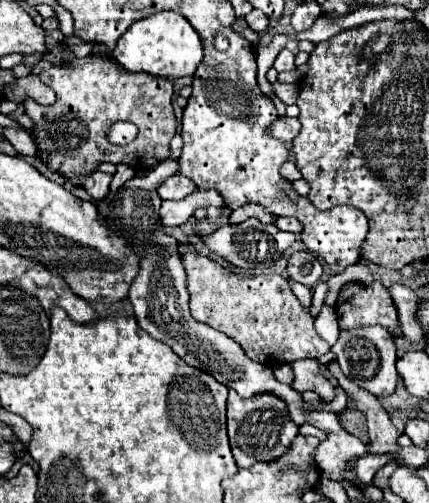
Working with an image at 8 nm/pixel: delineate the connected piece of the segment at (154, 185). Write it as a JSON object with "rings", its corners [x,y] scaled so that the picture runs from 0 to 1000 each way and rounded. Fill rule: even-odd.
{"rings":[[[382,318],[364,334],[345,338],[345,346],[312,350],[280,378],[252,382],[247,394],[224,402],[228,425],[238,429],[247,449],[266,465],[284,469],[298,481],[298,493],[308,489],[308,497],[326,509],[326,537],[298,581],[298,596],[312,612],[312,628],[317,628],[326,652],[336,652],[354,672],[392,684],[443,728],[457,728],[457,732],[485,740],[490,748],[499,748],[508,759],[527,763],[531,771],[545,771],[564,791],[587,791],[611,779],[653,787],[653,795],[667,799],[676,831],[690,847],[723,843],[723,847],[746,851],[760,863],[760,875],[746,879],[737,891],[741,930],[751,938],[760,938],[769,946],[769,954],[807,950],[821,962],[830,962],[830,950],[811,930],[811,915],[821,915],[830,907],[848,907],[858,895],[830,867],[811,863],[788,843],[788,827],[779,819],[709,819],[704,783],[690,779],[676,763],[643,755],[629,728],[583,716],[569,704],[569,696],[545,676],[536,676],[522,660],[513,660],[485,644],[457,640],[443,628],[443,616],[438,616],[443,584],[434,577],[434,545],[429,545],[420,509],[410,505],[415,481],[406,469],[396,469],[378,457],[382,449],[373,445],[373,429],[368,429],[368,417],[378,406],[378,394],[368,390],[368,370],[387,354],[396,354],[410,338],[415,338],[410,318]]]}

